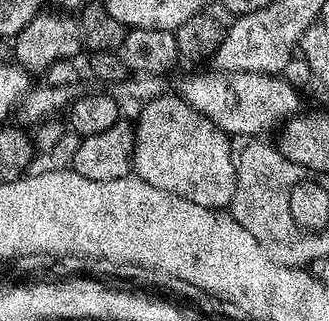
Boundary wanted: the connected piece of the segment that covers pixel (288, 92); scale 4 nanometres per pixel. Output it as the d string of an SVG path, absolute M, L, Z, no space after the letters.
M209 70L182 76L175 90L186 103L212 120L226 134L259 136L262 131L278 121L291 118L299 110L299 92L281 76L250 70Z

